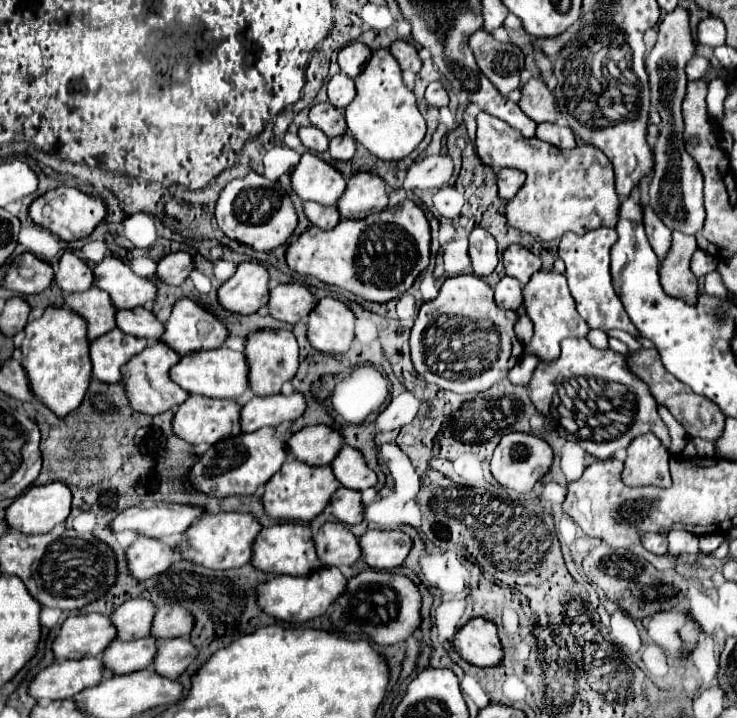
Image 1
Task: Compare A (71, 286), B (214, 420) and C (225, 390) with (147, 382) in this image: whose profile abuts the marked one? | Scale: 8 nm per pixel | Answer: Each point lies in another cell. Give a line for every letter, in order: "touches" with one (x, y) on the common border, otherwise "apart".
A: apart
B: touches (182, 402)
C: touches (173, 380)

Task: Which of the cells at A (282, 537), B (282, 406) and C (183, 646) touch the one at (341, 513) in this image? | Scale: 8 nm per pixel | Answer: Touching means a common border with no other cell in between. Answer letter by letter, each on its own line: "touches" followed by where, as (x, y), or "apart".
A: apart
B: apart
C: apart

